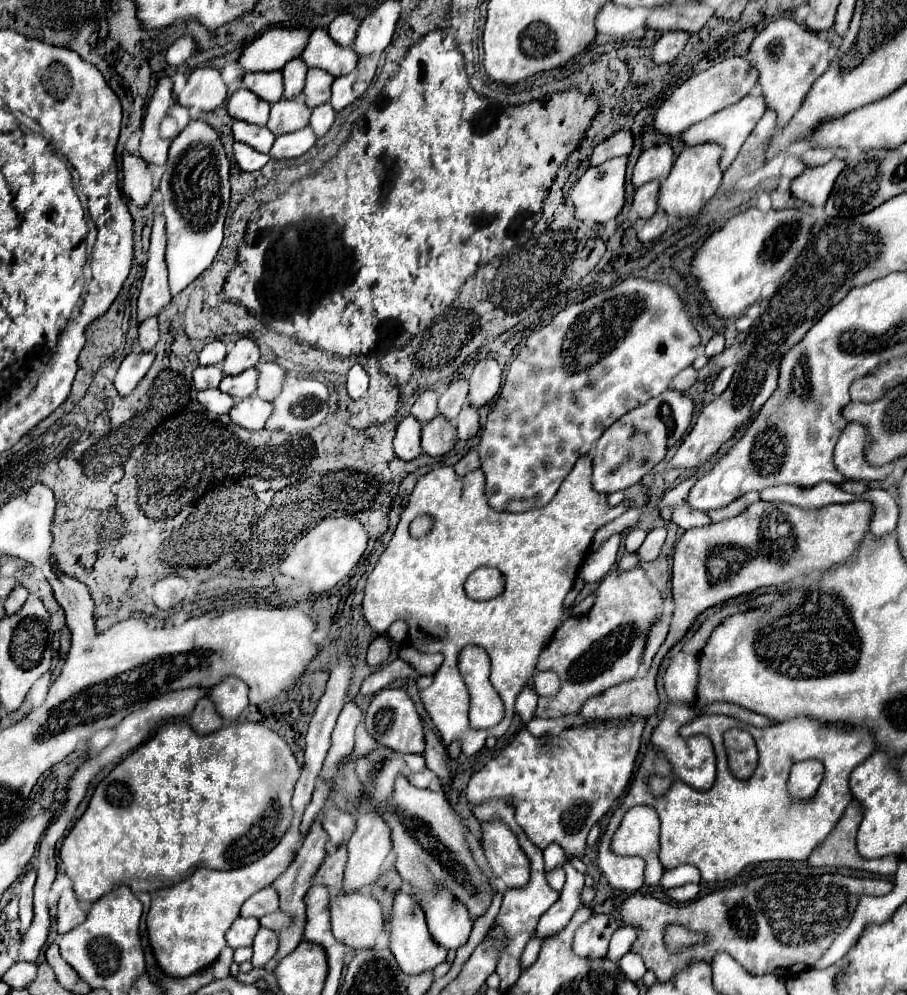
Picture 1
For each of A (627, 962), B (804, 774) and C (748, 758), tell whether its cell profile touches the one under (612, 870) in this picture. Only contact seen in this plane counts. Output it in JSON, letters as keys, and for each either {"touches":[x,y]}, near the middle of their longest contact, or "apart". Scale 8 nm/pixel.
{"A":"apart","B":{"touches":[789,774]},"C":{"touches":[756,750]}}

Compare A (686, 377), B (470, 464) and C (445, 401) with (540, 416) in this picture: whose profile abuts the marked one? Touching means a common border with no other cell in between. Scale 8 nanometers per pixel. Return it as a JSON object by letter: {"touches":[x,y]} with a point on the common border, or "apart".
{"A":{"touches":[675,375]},"B":{"touches":[478,456]},"C":"apart"}

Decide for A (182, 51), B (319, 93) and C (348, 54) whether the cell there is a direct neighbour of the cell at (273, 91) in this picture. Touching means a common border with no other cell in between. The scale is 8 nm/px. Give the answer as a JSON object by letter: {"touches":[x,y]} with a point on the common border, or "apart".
{"A":"apart","B":"apart","C":"apart"}

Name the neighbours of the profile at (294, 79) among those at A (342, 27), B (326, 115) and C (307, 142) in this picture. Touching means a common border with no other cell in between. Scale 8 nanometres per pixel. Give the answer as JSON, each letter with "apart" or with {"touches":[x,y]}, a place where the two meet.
{"A":"apart","B":"apart","C":"apart"}

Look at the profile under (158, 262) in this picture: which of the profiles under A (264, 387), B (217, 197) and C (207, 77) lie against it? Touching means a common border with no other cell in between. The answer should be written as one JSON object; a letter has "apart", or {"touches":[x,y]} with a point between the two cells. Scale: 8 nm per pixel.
{"A":"apart","B":{"touches":[164,255]},"C":"apart"}

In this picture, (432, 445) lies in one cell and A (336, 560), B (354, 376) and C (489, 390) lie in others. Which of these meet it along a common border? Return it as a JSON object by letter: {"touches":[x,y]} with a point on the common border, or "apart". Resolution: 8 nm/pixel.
{"A":"apart","B":"apart","C":"apart"}

